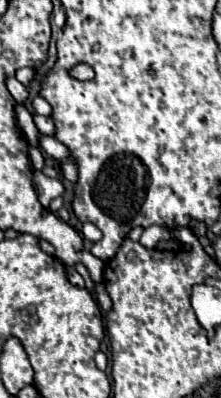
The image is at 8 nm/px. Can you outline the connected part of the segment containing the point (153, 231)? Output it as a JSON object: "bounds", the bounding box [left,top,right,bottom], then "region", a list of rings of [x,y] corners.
{"bounds":[140,226,174,248],"region":[[[148,226],[140,236],[140,244],[144,248],[156,248],[160,240],[174,240],[172,230],[162,228],[162,226]]]}

